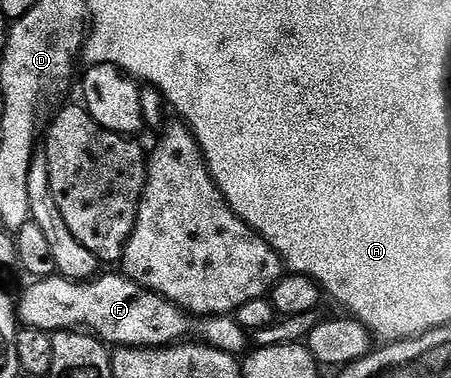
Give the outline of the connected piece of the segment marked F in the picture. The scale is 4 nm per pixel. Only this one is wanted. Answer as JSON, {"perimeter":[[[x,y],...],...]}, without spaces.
{"perimeter":[[[120,271],[101,272],[91,281],[68,281],[53,275],[33,280],[31,284],[16,302],[16,315],[25,329],[41,329],[50,334],[64,329],[87,331],[109,347],[125,349],[162,349],[191,339],[237,359],[250,349],[250,334],[237,323],[235,316],[197,317],[186,313],[173,301],[143,289]]]}

